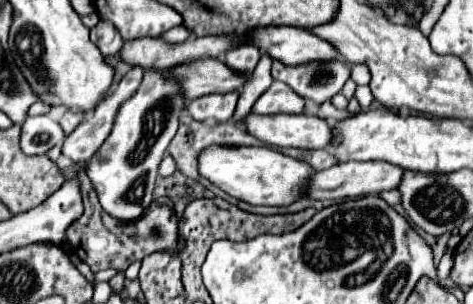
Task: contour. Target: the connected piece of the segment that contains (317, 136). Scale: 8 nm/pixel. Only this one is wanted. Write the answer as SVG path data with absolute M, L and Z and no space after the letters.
M248 114L246 118L248 132L270 146L296 146L296 148L328 148L334 146L332 126L308 114L272 114L256 116Z

